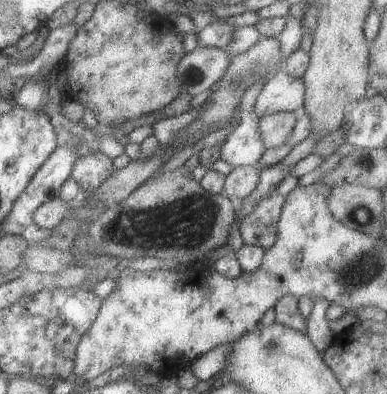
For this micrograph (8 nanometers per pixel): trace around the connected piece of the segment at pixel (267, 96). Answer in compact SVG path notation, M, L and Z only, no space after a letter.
M282 68L269 79L263 88L258 101L256 112L263 119L273 113L282 111L301 113L304 99L304 84L302 77L290 78Z

